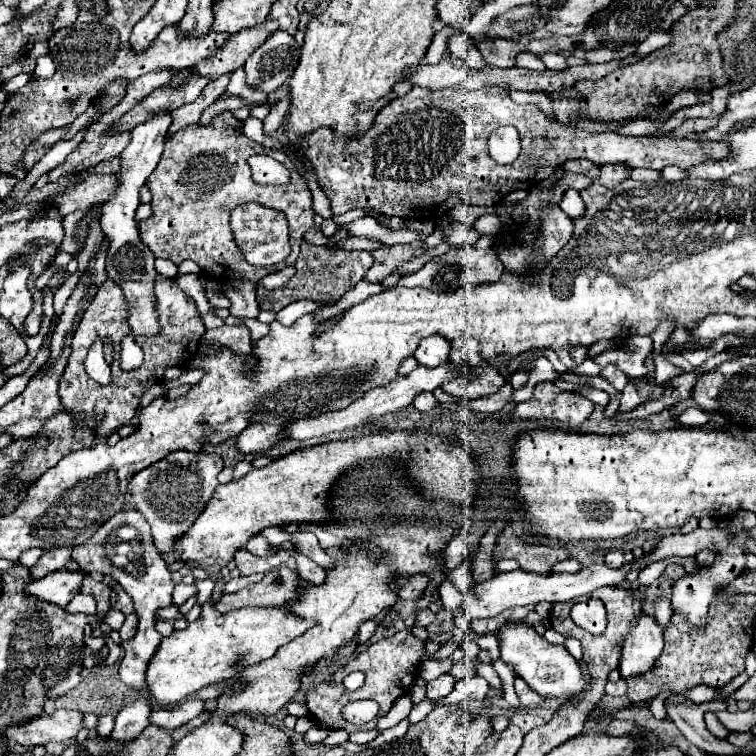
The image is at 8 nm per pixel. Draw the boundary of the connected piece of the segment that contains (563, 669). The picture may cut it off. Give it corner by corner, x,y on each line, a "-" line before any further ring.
506,624
500,628
500,658
526,680
530,690
544,698
566,698
572,700
582,690
586,690
586,680
580,664
568,654
564,646
548,644
534,628
528,624

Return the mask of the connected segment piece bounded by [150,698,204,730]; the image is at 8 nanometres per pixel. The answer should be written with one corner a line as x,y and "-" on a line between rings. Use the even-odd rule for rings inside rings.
188,698
184,700
184,704
178,704
174,708
162,708
150,714
150,724
152,726
160,726
160,728
178,728
180,724
196,718
200,712
204,710
204,702
196,700
196,698

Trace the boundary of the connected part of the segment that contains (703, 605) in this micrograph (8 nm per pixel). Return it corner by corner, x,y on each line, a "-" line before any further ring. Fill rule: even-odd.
730,546
726,552
716,556
712,566
700,568
694,574
684,576
684,578
680,578
674,584
674,590
672,590
672,610
676,614
684,614
686,620
694,628
704,628
704,622
708,620
708,608
710,608
712,598
716,595
717,589
724,588
726,584
730,584
742,572
744,564
746,564
746,552
740,550
738,546

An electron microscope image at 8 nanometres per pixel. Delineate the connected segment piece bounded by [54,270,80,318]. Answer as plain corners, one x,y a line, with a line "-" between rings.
76,270
76,272
70,274
70,278
56,290
56,294
54,294
54,310
56,310
56,316
58,316
58,318
60,318
60,314
64,312
64,306
66,306
66,302
68,302
68,298
70,298
72,290
76,288
78,280
80,280
80,272

